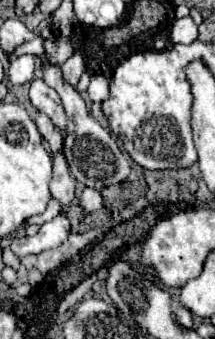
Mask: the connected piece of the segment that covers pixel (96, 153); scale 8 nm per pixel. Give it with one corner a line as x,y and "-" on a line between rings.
42,61
42,71
44,71
44,81
58,91
62,105
64,105
66,123
68,123
68,135
64,139
64,157
70,167
70,173
80,183
84,183
86,187
92,187
96,191
102,191
102,187
106,187
106,185
116,185
116,183
126,181
126,177
130,173
130,163
128,163
126,155
120,151
112,133
106,127
102,127
88,113
88,107
86,107
84,99
80,97
80,93
68,81
64,81
60,65
52,65
48,61

